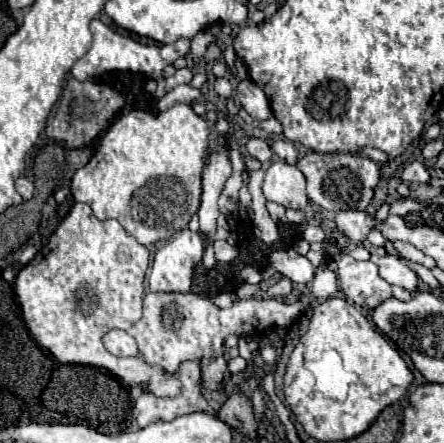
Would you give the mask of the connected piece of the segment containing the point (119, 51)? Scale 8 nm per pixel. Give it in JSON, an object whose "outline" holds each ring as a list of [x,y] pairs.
{"outline":[[[94,19],[90,23],[90,31],[94,35],[92,47],[88,49],[88,53],[84,57],[80,57],[74,63],[74,67],[70,71],[78,81],[99,77],[106,71],[134,71],[134,73],[144,73],[150,79],[158,79],[166,65],[172,65],[178,57],[184,57],[190,49],[190,39],[178,39],[178,41],[168,43],[168,45],[142,45],[142,43],[134,41],[132,37],[110,29],[100,19]]]}

